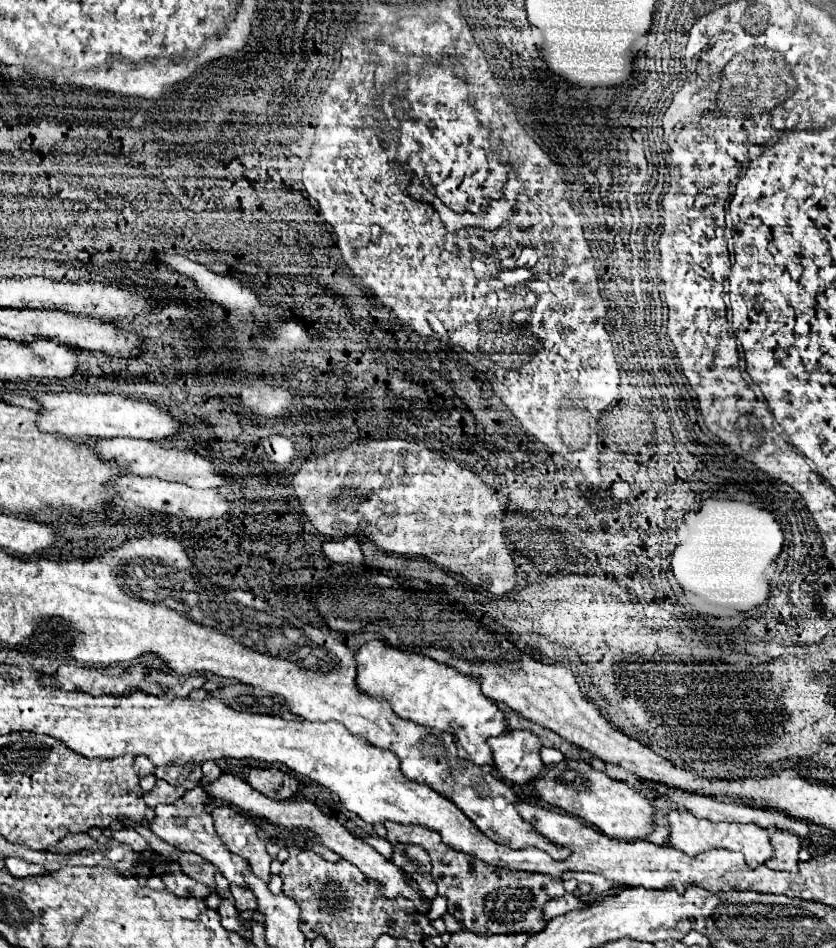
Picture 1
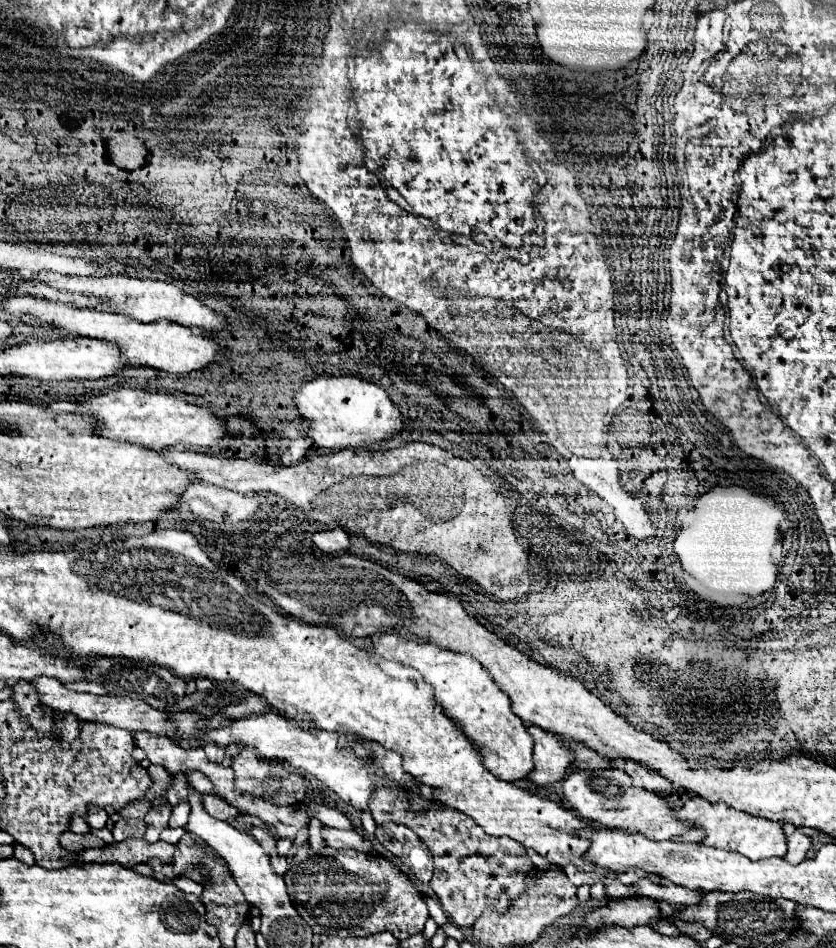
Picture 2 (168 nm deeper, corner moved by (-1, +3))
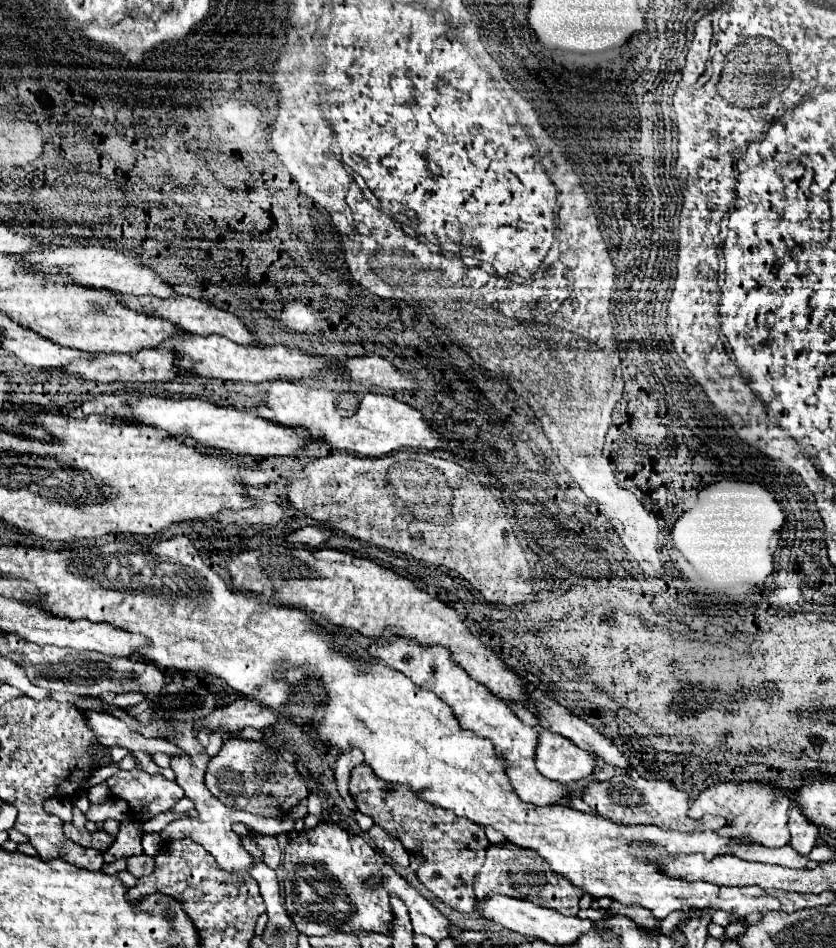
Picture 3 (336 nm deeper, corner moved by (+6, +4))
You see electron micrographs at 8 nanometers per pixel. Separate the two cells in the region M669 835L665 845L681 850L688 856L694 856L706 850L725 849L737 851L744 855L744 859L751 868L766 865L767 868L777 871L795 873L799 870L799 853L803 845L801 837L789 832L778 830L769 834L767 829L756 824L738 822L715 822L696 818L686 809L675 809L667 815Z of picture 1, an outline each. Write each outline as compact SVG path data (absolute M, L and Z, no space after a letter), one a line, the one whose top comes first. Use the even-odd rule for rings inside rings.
M681 808L672 810L666 816L669 824L669 835L667 835L665 845L681 850L688 856L713 849L737 851L744 855L744 859L751 868L764 865L766 860L773 857L769 832L760 825L700 819L696 818L690 811Z
M778 830L769 834L773 848L772 859L766 860L764 865L771 870L795 873L799 870L799 853L803 845L801 837L789 832Z

